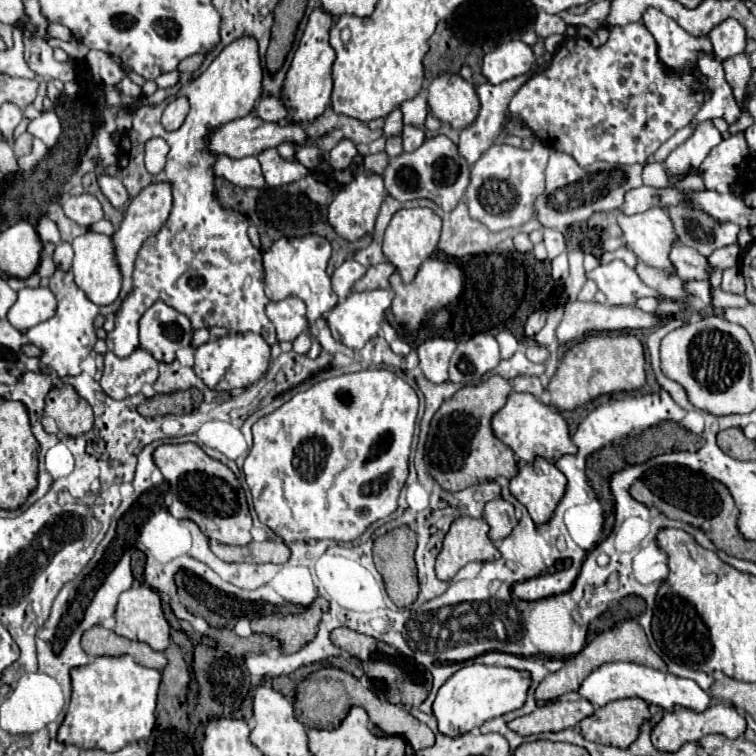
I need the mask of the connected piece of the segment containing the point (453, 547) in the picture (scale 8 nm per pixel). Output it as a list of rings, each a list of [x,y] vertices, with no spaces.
[[[456,518],[444,536],[436,558],[436,576],[452,580],[468,562],[488,562],[500,558],[498,548],[488,538],[488,524],[482,518]]]

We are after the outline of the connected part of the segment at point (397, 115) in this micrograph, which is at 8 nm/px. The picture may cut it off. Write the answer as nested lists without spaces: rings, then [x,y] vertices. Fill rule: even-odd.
[[[396,108],[394,112],[388,114],[386,124],[384,124],[384,134],[386,136],[396,136],[402,132],[402,110]]]

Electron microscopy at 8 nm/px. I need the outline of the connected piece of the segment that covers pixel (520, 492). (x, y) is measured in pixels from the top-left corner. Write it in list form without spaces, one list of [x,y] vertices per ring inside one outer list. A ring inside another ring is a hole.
[[[534,458],[532,464],[520,464],[518,474],[510,478],[512,496],[528,508],[528,514],[536,524],[552,518],[564,490],[564,474],[546,458]]]

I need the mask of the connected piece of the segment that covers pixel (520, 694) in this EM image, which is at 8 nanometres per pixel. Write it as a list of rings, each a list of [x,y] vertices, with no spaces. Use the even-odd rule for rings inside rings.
[[[466,664],[442,684],[432,704],[432,714],[436,716],[438,730],[442,734],[460,736],[470,732],[474,726],[482,726],[490,718],[518,710],[526,702],[528,688],[530,688],[528,672],[484,664]]]

